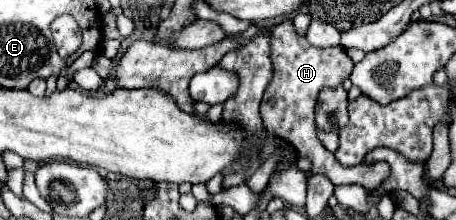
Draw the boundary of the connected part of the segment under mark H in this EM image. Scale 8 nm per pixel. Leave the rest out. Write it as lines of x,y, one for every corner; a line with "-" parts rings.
284,19
282,23
274,25
270,29
272,33
272,67
274,67
274,77
268,83
264,91
264,99
260,105
260,115
264,121
266,131
276,133
280,137
286,137
286,141
298,151
300,157
306,157
312,165
310,173
320,173
326,175
334,185
362,185
370,193
378,191
382,183
390,175
390,167
386,161
380,161
378,165
370,165
366,161
352,165
352,167
342,167
342,163
334,157
332,151
328,151
322,141
318,139
318,131
314,125
314,105
316,97
322,89
326,87
340,87
348,77
354,67
352,59
346,55
342,45
334,47
314,47
306,41
304,35
298,35
294,29
292,19

